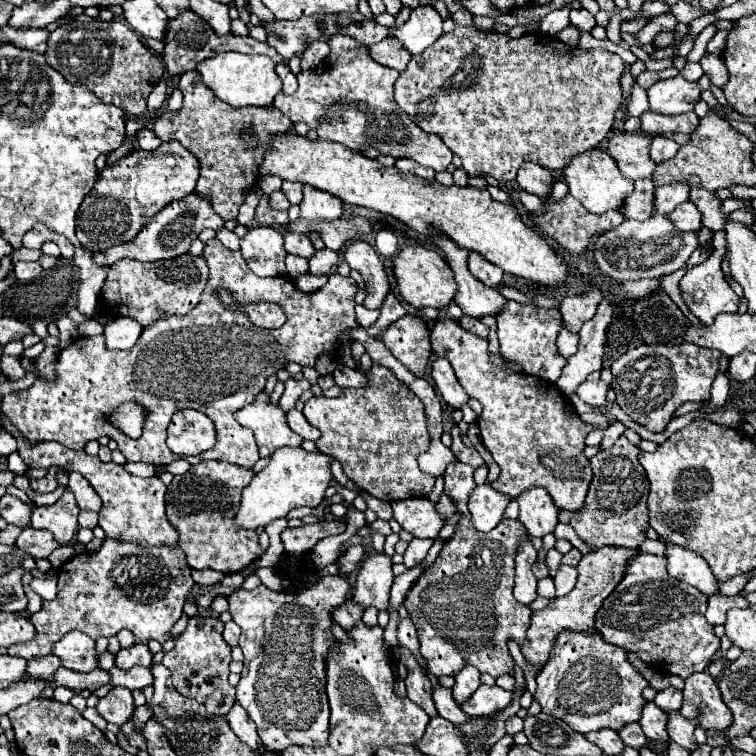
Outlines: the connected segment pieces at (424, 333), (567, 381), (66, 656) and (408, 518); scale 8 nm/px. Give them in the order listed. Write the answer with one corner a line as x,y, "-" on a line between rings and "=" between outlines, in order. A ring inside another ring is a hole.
405,314
403,318
387,326
381,332
379,340
413,376
425,376
431,358
431,344
429,328
423,318
=
603,298
597,306
597,312
591,320
587,320
579,332
579,352
567,358
567,364
557,378
557,388
569,398
575,388
587,378
587,374
601,370
603,346
605,346
605,330
613,316
613,302
611,298
=
67,632
53,646
53,654
61,658
61,666
77,672
91,672
99,666
95,640
83,632
=
407,498
391,502
395,520
403,530
411,532
415,538
437,538
439,530
447,520
437,512
437,504
429,498

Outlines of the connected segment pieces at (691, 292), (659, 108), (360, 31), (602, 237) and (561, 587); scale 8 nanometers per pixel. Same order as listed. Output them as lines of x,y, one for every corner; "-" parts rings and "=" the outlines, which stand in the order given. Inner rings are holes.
717,232
713,236
713,254
699,266
691,268
679,282
679,288
681,288
681,296
687,304
687,308
691,310
691,314
695,314
705,326
711,326
715,316
721,314
721,312
737,312
737,306
739,306
739,298
737,294
733,292
733,288
725,282
725,276
723,276
723,270
721,270
721,258
725,256
725,246
723,246
723,232
=
681,76
655,82
649,90
649,106
657,114
683,114
691,112
701,90
697,82
687,82
=
313,14
307,18
299,18
299,20
273,20
273,22
263,22
263,28
267,32
267,44
271,48
275,48
287,62
297,56
299,52
303,52
311,42
329,42
331,36
335,34
347,34
351,38
355,38
361,46
371,46
381,42
383,38
389,36
389,28
373,24
371,20
367,20
363,14
=
657,214
643,222
625,218
625,222
619,224
617,228
599,234
593,244
593,258
601,268
601,272
615,280
657,278
685,266
687,258
695,248
699,248
697,232
679,234
679,230
675,230
675,226
667,222
667,216
=
561,564
553,582
555,582
555,588
557,588
557,596
565,596
573,590
575,586
575,580
577,580
577,570
573,566
565,566

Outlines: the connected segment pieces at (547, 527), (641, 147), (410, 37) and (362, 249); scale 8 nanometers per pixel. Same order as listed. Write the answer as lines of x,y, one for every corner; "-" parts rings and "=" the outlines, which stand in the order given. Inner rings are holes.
533,486
519,494
519,520
527,528
531,538
543,538
545,534
553,532
557,526
559,508
555,506
551,494
541,488
=
615,134
609,140
607,152
615,158
621,174
629,180
647,178
655,170
655,162
649,158
649,146
651,136
645,134
=
419,6
409,20
393,30
393,36
405,46
409,54
421,54
443,34
443,18
433,6
=
351,240
345,244
343,260
351,268
359,270
367,284
367,296
363,304
367,308
379,308
383,304
385,294
389,292
389,280
375,248
365,240

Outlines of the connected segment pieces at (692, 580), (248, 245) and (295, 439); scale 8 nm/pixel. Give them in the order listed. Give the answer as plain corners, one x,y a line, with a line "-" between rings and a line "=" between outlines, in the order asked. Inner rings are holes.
667,544
665,556
669,560
667,572
671,574
671,578
677,578
681,582
695,586
705,596
713,596
719,592
719,582
703,558
699,558
691,550
679,548
675,544
=
259,226
259,228
251,228
249,234
245,238
241,238
241,254
245,258
245,262
249,264
249,268
257,274
257,276
283,276
285,274
285,246
283,246
283,232
279,228
273,226
=
265,392
257,394
251,404
235,412
235,420
253,430
261,458
269,458
277,448
283,446
299,448
303,442
299,434
289,430
285,412
269,404
269,396

